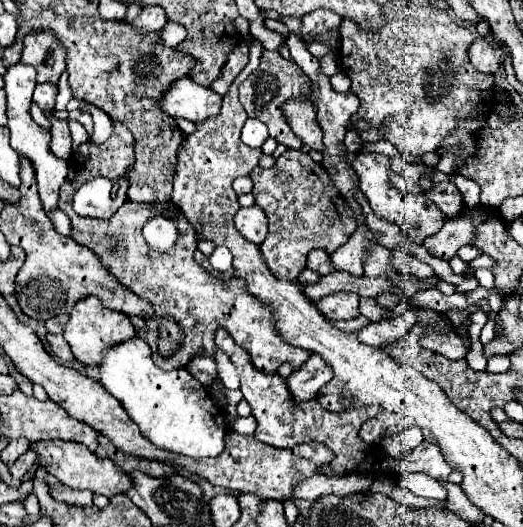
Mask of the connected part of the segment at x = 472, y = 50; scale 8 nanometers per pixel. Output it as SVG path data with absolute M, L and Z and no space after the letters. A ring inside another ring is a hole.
M485 38L475 40L469 46L469 62L483 74L495 74L501 68L503 52L497 38L487 42Z

